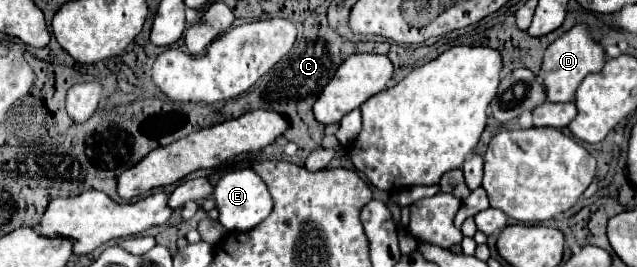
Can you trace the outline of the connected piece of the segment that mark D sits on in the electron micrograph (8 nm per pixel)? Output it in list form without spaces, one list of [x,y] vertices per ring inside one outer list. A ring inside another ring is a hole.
[[[577,24],[569,32],[565,32],[561,38],[557,38],[543,56],[543,66],[541,66],[541,76],[543,76],[543,86],[547,92],[549,102],[571,102],[575,98],[577,86],[583,82],[587,74],[599,72],[605,64],[605,54],[603,46],[597,44],[585,26]]]

